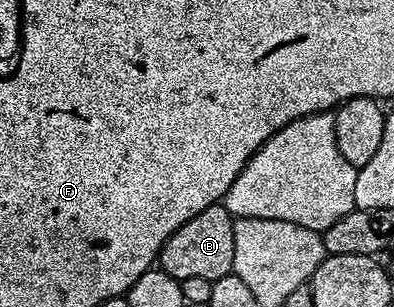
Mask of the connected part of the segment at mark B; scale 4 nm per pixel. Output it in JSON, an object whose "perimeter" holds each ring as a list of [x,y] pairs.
{"perimeter":[[[223,204],[205,208],[205,212],[197,212],[197,216],[193,216],[193,220],[181,224],[181,228],[177,228],[177,232],[173,232],[173,236],[169,236],[169,240],[165,240],[165,244],[159,250],[158,269],[165,271],[179,282],[190,280],[193,276],[202,276],[204,280],[216,282],[221,276],[232,273],[234,268],[234,222],[235,218]]]}

